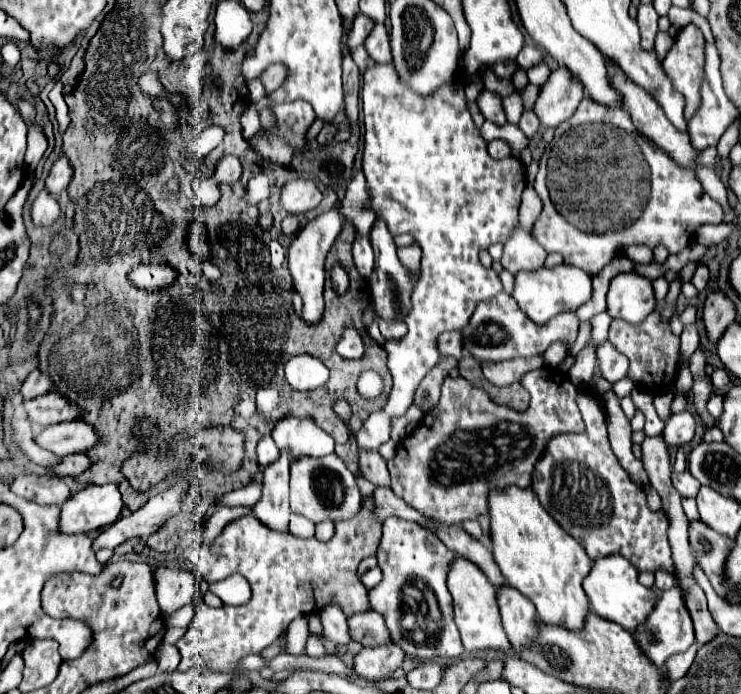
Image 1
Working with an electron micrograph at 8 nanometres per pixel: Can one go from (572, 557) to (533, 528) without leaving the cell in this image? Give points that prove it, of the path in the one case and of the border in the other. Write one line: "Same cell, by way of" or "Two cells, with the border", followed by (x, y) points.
Same cell, by way of (554, 560)

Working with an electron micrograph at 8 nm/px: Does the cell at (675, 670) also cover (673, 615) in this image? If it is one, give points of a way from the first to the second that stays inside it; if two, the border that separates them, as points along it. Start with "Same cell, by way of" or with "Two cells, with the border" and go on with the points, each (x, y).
Two cells, with the border (663, 666), (664, 663), (667, 661), (667, 658), (670, 658), (671, 656), (673, 656), (673, 654), (680, 654), (681, 652), (686, 652), (696, 641)

